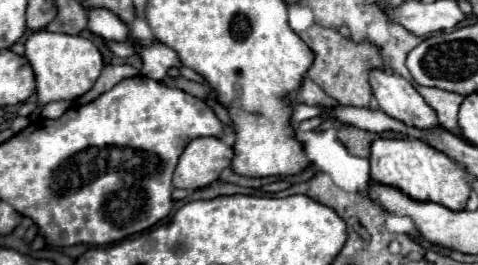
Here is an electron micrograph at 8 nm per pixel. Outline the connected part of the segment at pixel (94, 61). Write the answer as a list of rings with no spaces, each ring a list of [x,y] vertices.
[[[46,29],[34,31],[26,43],[26,59],[36,77],[36,93],[38,105],[44,107],[50,101],[76,101],[80,95],[92,89],[96,83],[104,63],[96,45],[82,35],[66,35],[66,33],[50,33]]]

